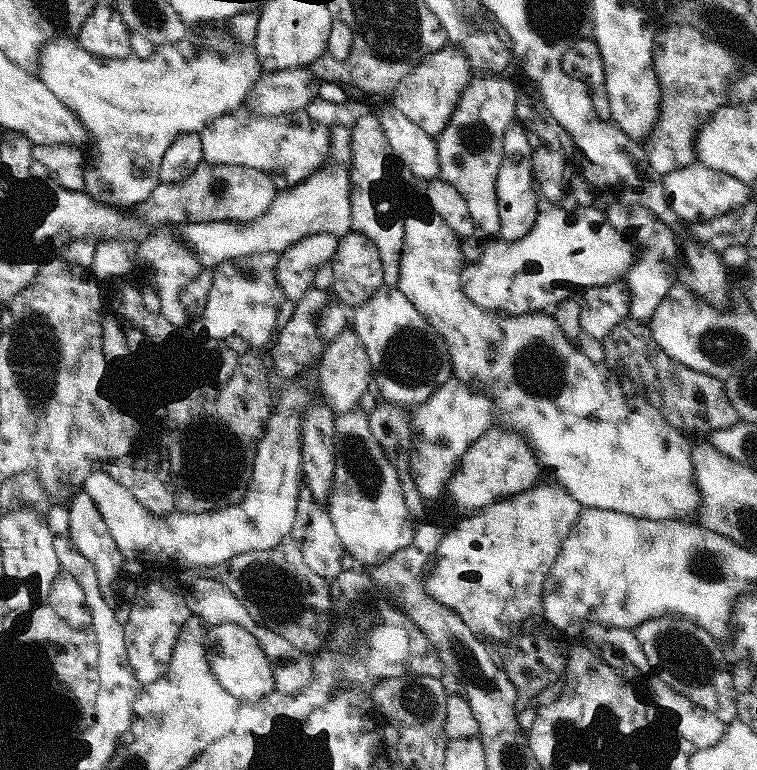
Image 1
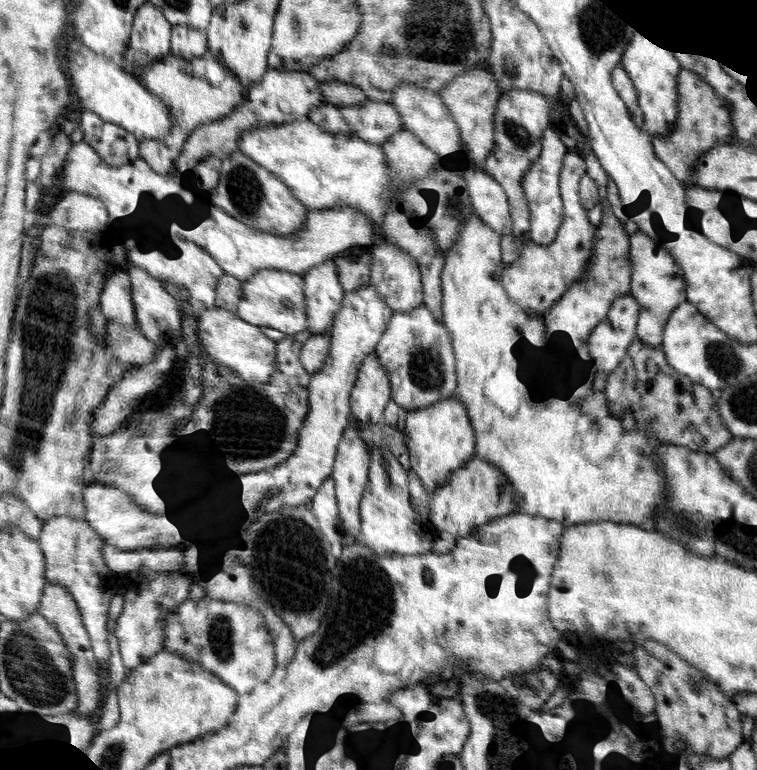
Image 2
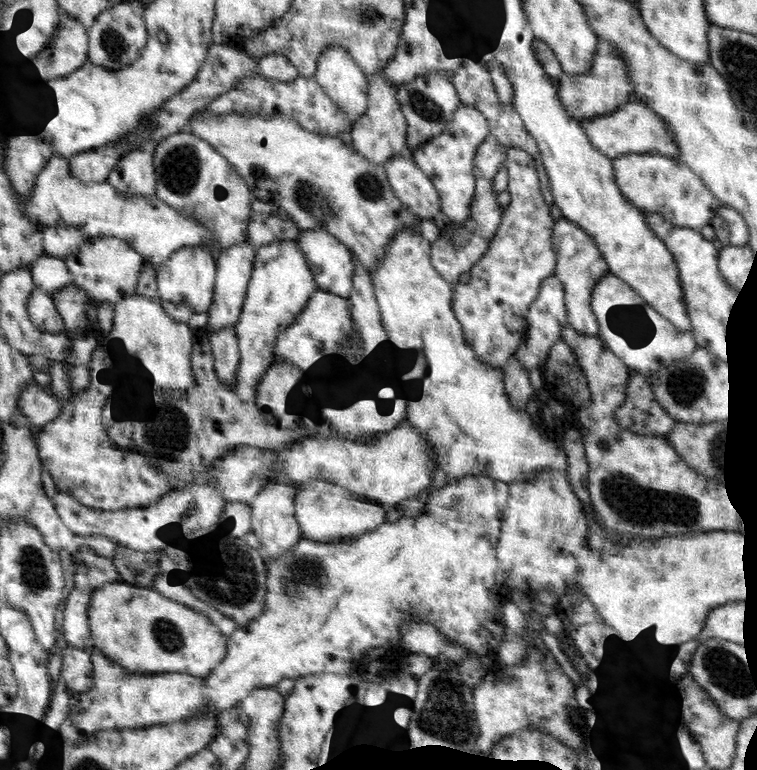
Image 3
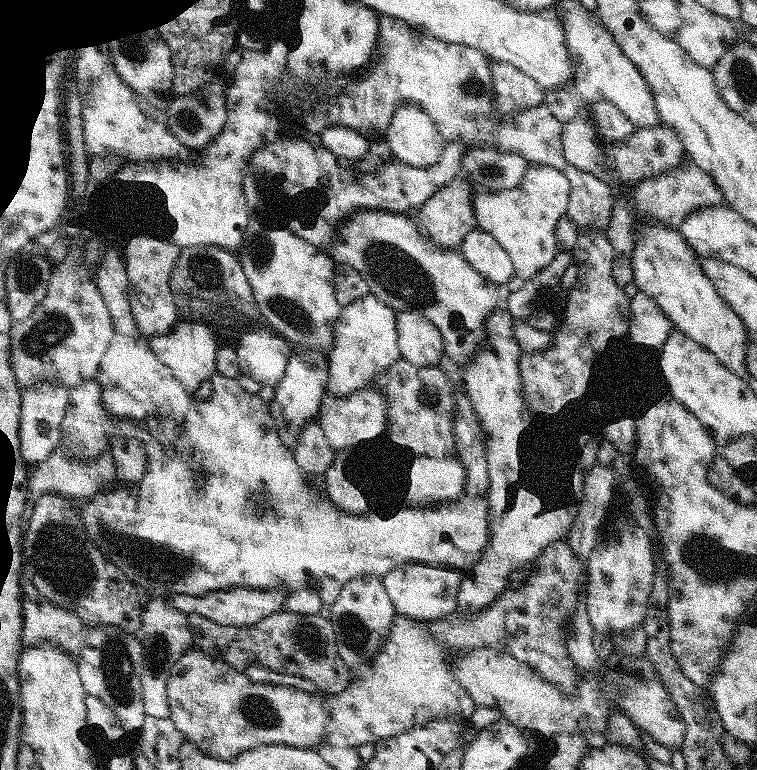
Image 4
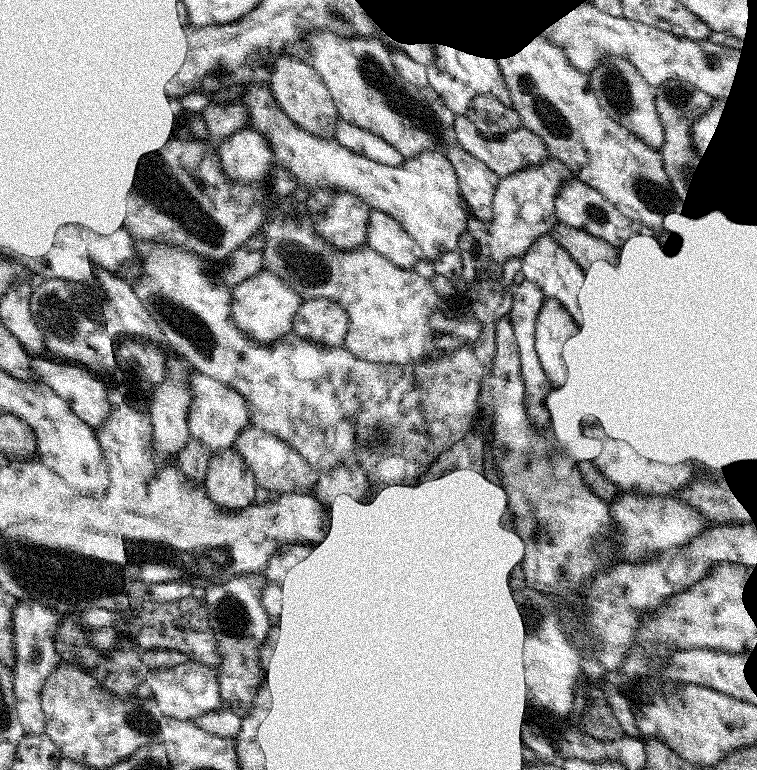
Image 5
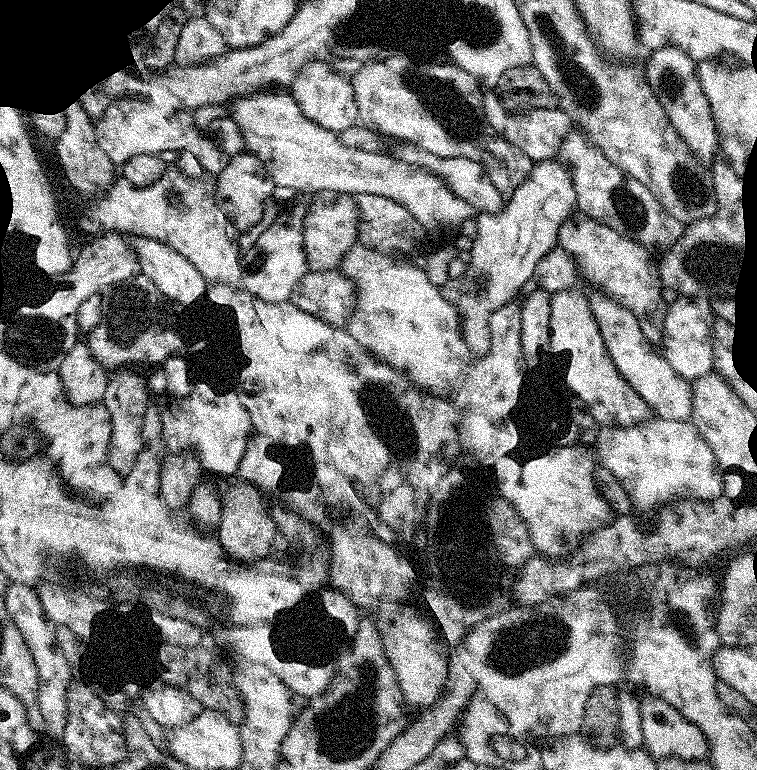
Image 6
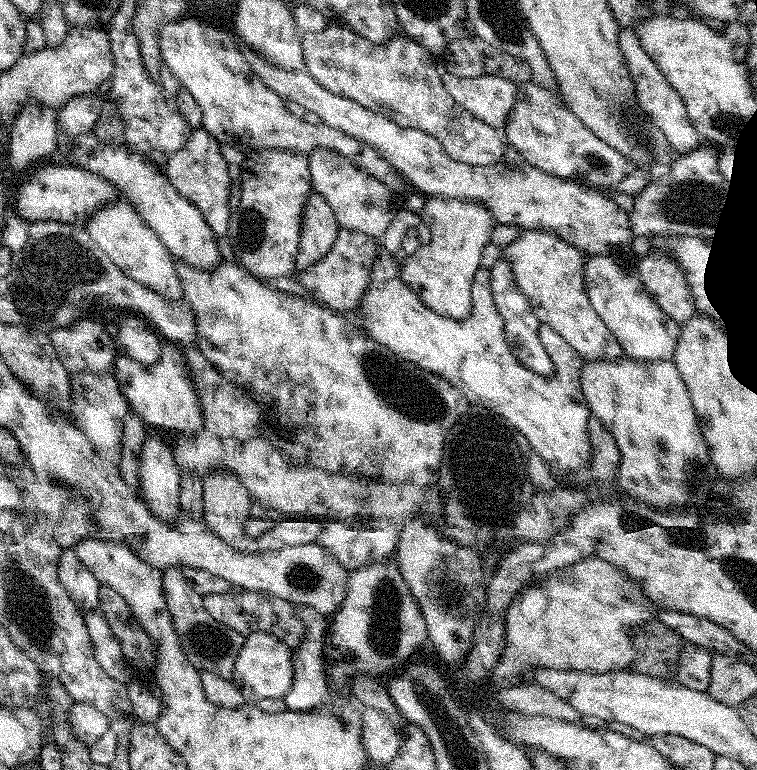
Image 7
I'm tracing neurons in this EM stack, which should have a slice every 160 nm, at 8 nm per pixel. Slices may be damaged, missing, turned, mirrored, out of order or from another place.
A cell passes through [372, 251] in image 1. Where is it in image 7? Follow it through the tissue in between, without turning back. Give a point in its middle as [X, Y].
[341, 279]

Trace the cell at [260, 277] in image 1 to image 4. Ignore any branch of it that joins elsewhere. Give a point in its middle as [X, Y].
[262, 354]

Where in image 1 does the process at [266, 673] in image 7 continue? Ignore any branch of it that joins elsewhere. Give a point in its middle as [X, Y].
[233, 653]

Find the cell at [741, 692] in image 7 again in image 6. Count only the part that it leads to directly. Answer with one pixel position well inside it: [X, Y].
[666, 734]

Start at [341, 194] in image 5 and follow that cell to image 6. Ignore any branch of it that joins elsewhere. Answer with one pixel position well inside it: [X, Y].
[331, 228]

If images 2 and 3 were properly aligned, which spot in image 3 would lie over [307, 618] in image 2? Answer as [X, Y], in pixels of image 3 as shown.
[246, 610]

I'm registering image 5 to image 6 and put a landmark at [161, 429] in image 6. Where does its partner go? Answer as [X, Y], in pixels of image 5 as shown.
[133, 417]

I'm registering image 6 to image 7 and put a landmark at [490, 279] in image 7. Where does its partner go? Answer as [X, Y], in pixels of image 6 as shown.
[519, 319]

